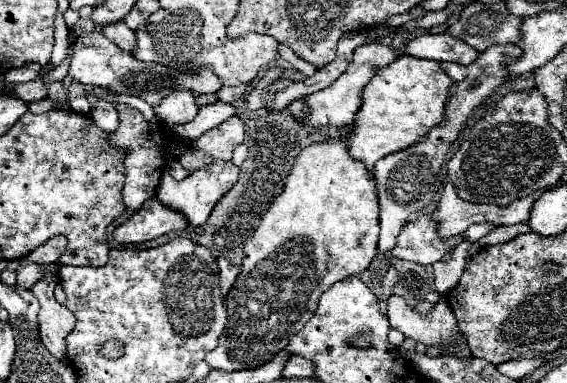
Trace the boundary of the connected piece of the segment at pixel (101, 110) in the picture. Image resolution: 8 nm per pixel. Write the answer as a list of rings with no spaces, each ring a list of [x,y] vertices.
[[[98,100],[98,102],[96,102],[96,106],[90,110],[90,116],[92,116],[94,124],[96,124],[100,130],[104,130],[104,132],[114,132],[114,130],[120,126],[116,108],[114,108],[112,104],[104,102],[104,100]]]

